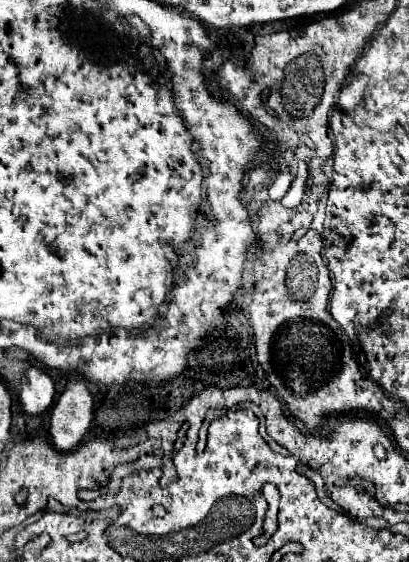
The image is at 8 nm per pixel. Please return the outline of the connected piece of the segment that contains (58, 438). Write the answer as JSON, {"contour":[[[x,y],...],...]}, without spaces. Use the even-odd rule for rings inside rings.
{"contour":[[[83,378],[69,382],[51,412],[49,434],[55,448],[73,450],[93,420],[93,396]]]}

